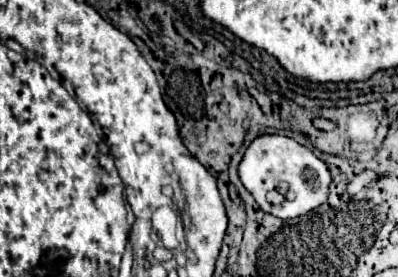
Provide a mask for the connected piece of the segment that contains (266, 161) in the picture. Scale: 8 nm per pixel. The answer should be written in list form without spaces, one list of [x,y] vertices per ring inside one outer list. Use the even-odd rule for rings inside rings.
[[[258,135],[248,145],[248,149],[238,165],[238,175],[240,175],[240,181],[244,183],[244,187],[256,199],[256,203],[264,211],[268,211],[280,219],[304,215],[328,201],[330,171],[328,171],[326,163],[320,157],[316,157],[310,149],[302,147],[300,143],[296,143],[294,139],[284,137],[284,135]],[[270,189],[282,191],[282,195],[288,199],[286,205],[272,209],[270,203],[266,203],[266,191],[270,191]]]

